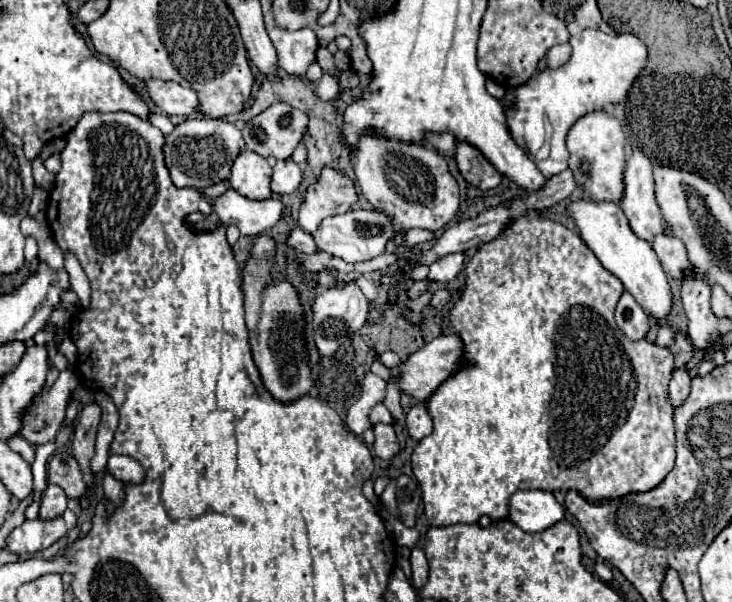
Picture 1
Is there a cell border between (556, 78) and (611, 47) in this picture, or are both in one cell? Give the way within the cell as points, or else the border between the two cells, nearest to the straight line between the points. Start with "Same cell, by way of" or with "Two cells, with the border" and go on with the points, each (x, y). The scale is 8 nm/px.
Same cell, by way of (585, 64)

